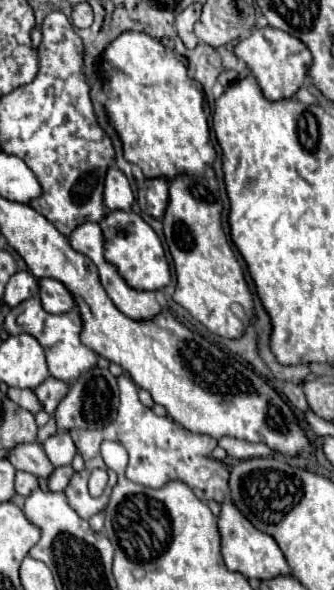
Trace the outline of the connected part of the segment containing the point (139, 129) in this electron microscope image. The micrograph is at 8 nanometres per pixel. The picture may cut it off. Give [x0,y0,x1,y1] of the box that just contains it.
[101,32,215,182]

